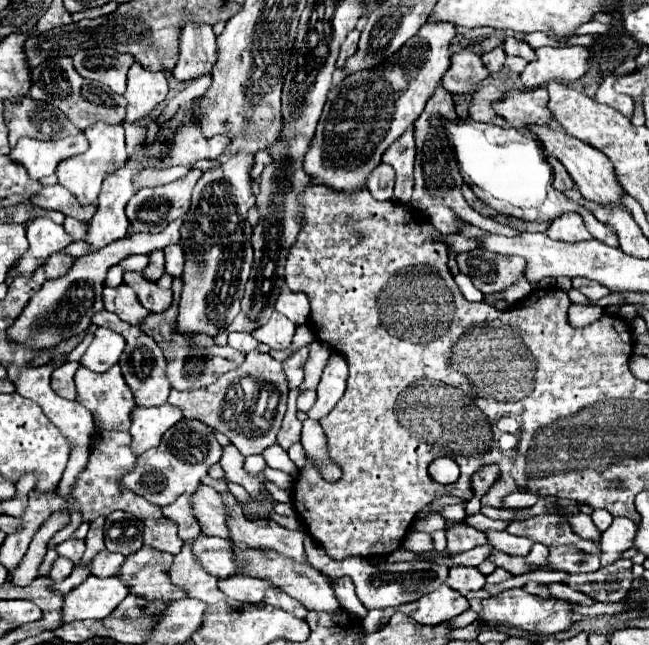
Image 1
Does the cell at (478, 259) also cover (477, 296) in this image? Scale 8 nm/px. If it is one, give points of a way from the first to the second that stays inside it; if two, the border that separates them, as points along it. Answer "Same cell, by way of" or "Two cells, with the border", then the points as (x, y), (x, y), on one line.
Two cells, with the border (460, 273), (468, 275), (468, 277), (472, 279), (474, 287), (482, 291), (482, 293), (484, 294)

